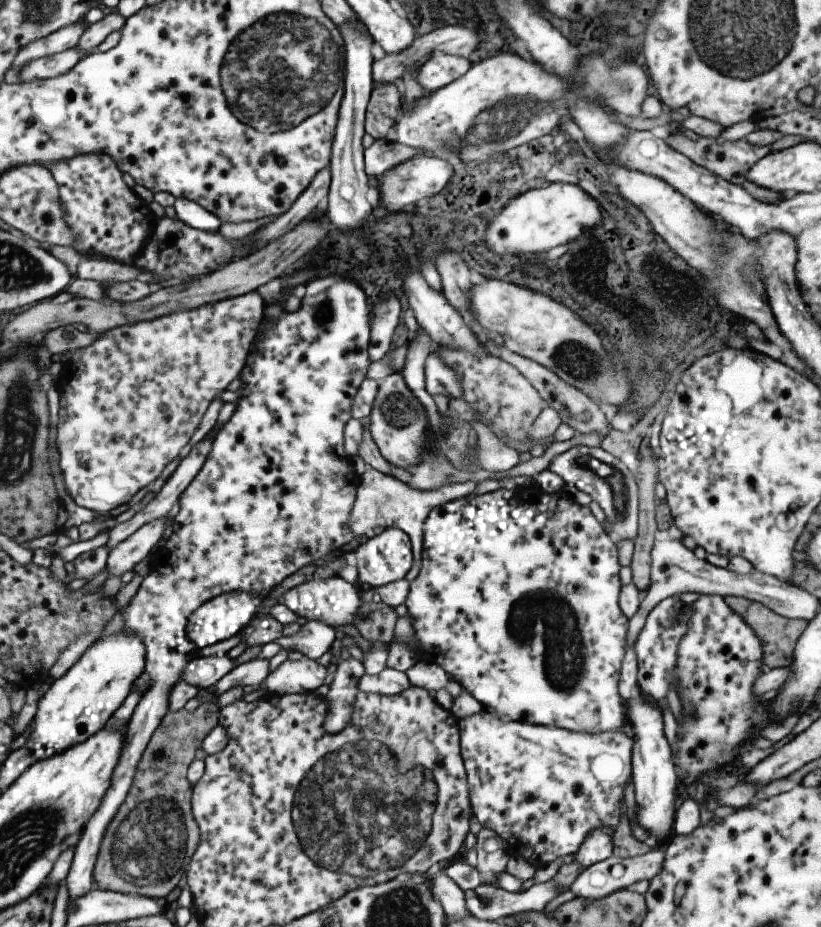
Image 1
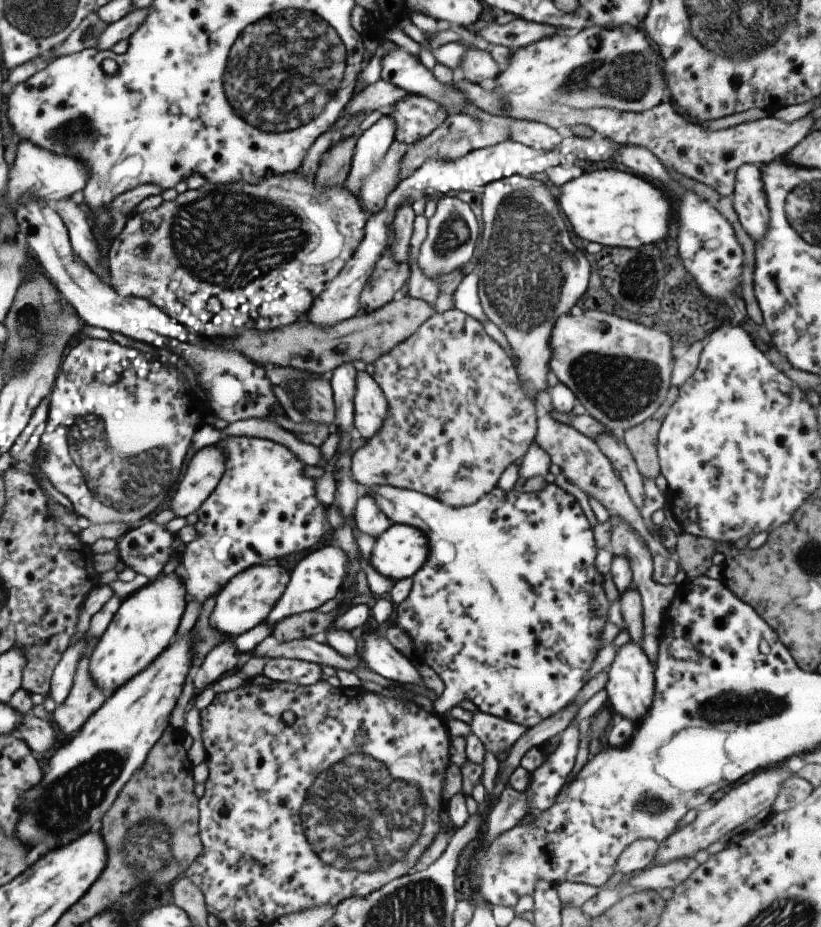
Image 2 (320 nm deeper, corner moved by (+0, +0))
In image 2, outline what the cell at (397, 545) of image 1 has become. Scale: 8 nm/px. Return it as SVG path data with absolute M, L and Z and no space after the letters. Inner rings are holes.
M391 522L389 528L375 538L371 550L371 565L375 572L390 578L393 582L410 577L421 568L428 553L427 537L414 526Z

